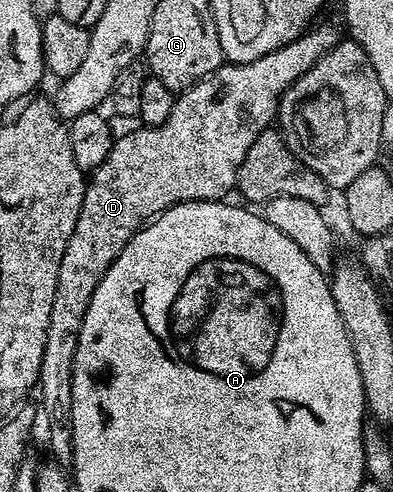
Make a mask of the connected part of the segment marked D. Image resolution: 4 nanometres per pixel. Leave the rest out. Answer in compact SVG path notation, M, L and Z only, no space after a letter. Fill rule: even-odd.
M324 23L311 26L309 29L302 32L299 39L293 39L288 45L284 45L280 49L272 49L272 53L264 53L264 57L256 57L256 61L248 61L247 63L232 63L229 61L223 62L222 66L216 68L210 75L205 75L199 83L194 83L187 89L181 92L175 98L172 105L172 113L168 117L168 121L164 121L164 125L156 125L155 127L139 126L139 131L130 131L127 135L119 134L114 141L112 153L108 153L108 157L104 161L104 165L100 165L89 176L86 184L86 192L84 193L84 201L80 205L80 217L76 217L76 229L72 229L72 237L68 237L68 249L64 249L64 257L60 257L60 273L56 276L56 297L52 297L52 314L48 317L48 341L44 341L44 361L40 361L40 373L38 374L38 382L36 384L37 394L42 394L42 411L40 407L40 415L46 418L46 435L50 438L50 451L53 462L59 467L66 469L74 462L74 434L72 433L72 369L74 368L74 358L76 357L76 345L80 341L80 329L84 329L84 313L88 313L88 305L92 301L92 293L96 293L96 285L100 285L100 281L108 273L108 269L116 261L116 257L120 257L120 253L132 241L132 237L151 219L167 211L169 207L173 207L176 203L208 203L211 201L222 201L227 198L229 191L235 190L238 181L238 170L240 169L240 161L244 161L244 153L248 153L248 148L251 147L252 141L256 141L256 137L260 137L260 133L264 133L275 122L278 106L282 100L282 95L293 83L300 81L300 77L304 77L304 73L308 73L308 69L312 69L312 65L316 65L316 61L320 61L320 57L324 57L324 53L329 51L340 42L340 34L330 23Z

